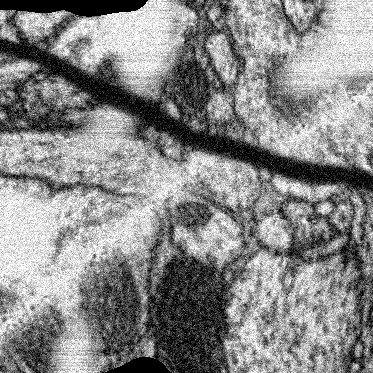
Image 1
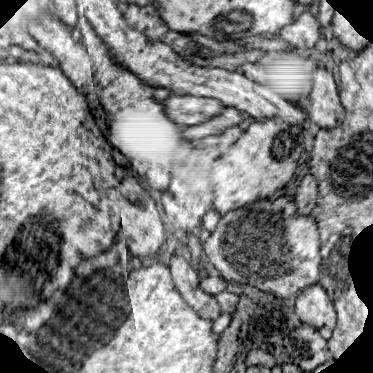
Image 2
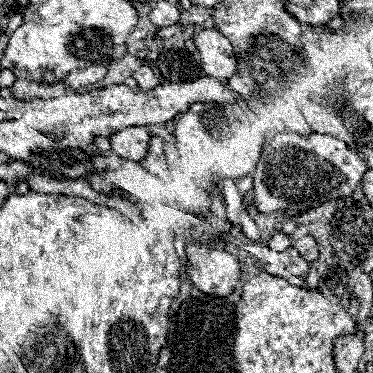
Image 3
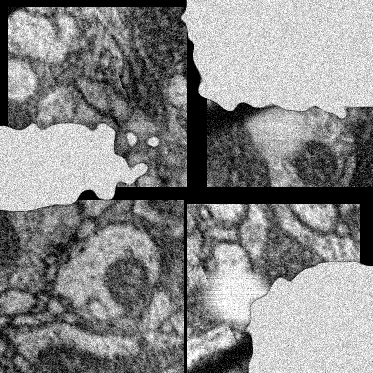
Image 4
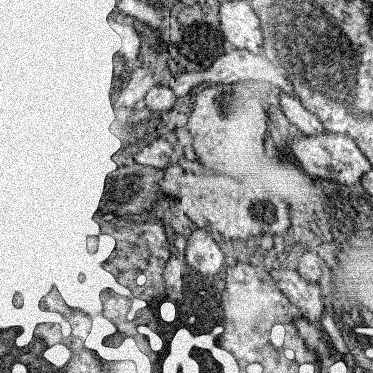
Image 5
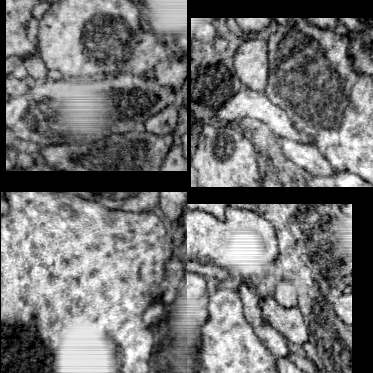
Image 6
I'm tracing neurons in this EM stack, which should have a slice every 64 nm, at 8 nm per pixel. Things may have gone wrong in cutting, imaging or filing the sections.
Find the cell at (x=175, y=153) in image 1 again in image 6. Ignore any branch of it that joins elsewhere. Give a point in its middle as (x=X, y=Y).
(x=164, y=122)

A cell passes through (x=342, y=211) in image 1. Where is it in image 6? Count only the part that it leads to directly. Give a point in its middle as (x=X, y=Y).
(x=286, y=295)

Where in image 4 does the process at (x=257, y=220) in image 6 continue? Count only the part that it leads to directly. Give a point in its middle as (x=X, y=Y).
(x=37, y=37)

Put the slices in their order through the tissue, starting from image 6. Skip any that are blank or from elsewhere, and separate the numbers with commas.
6, 5, 4, 3, 2, 1

